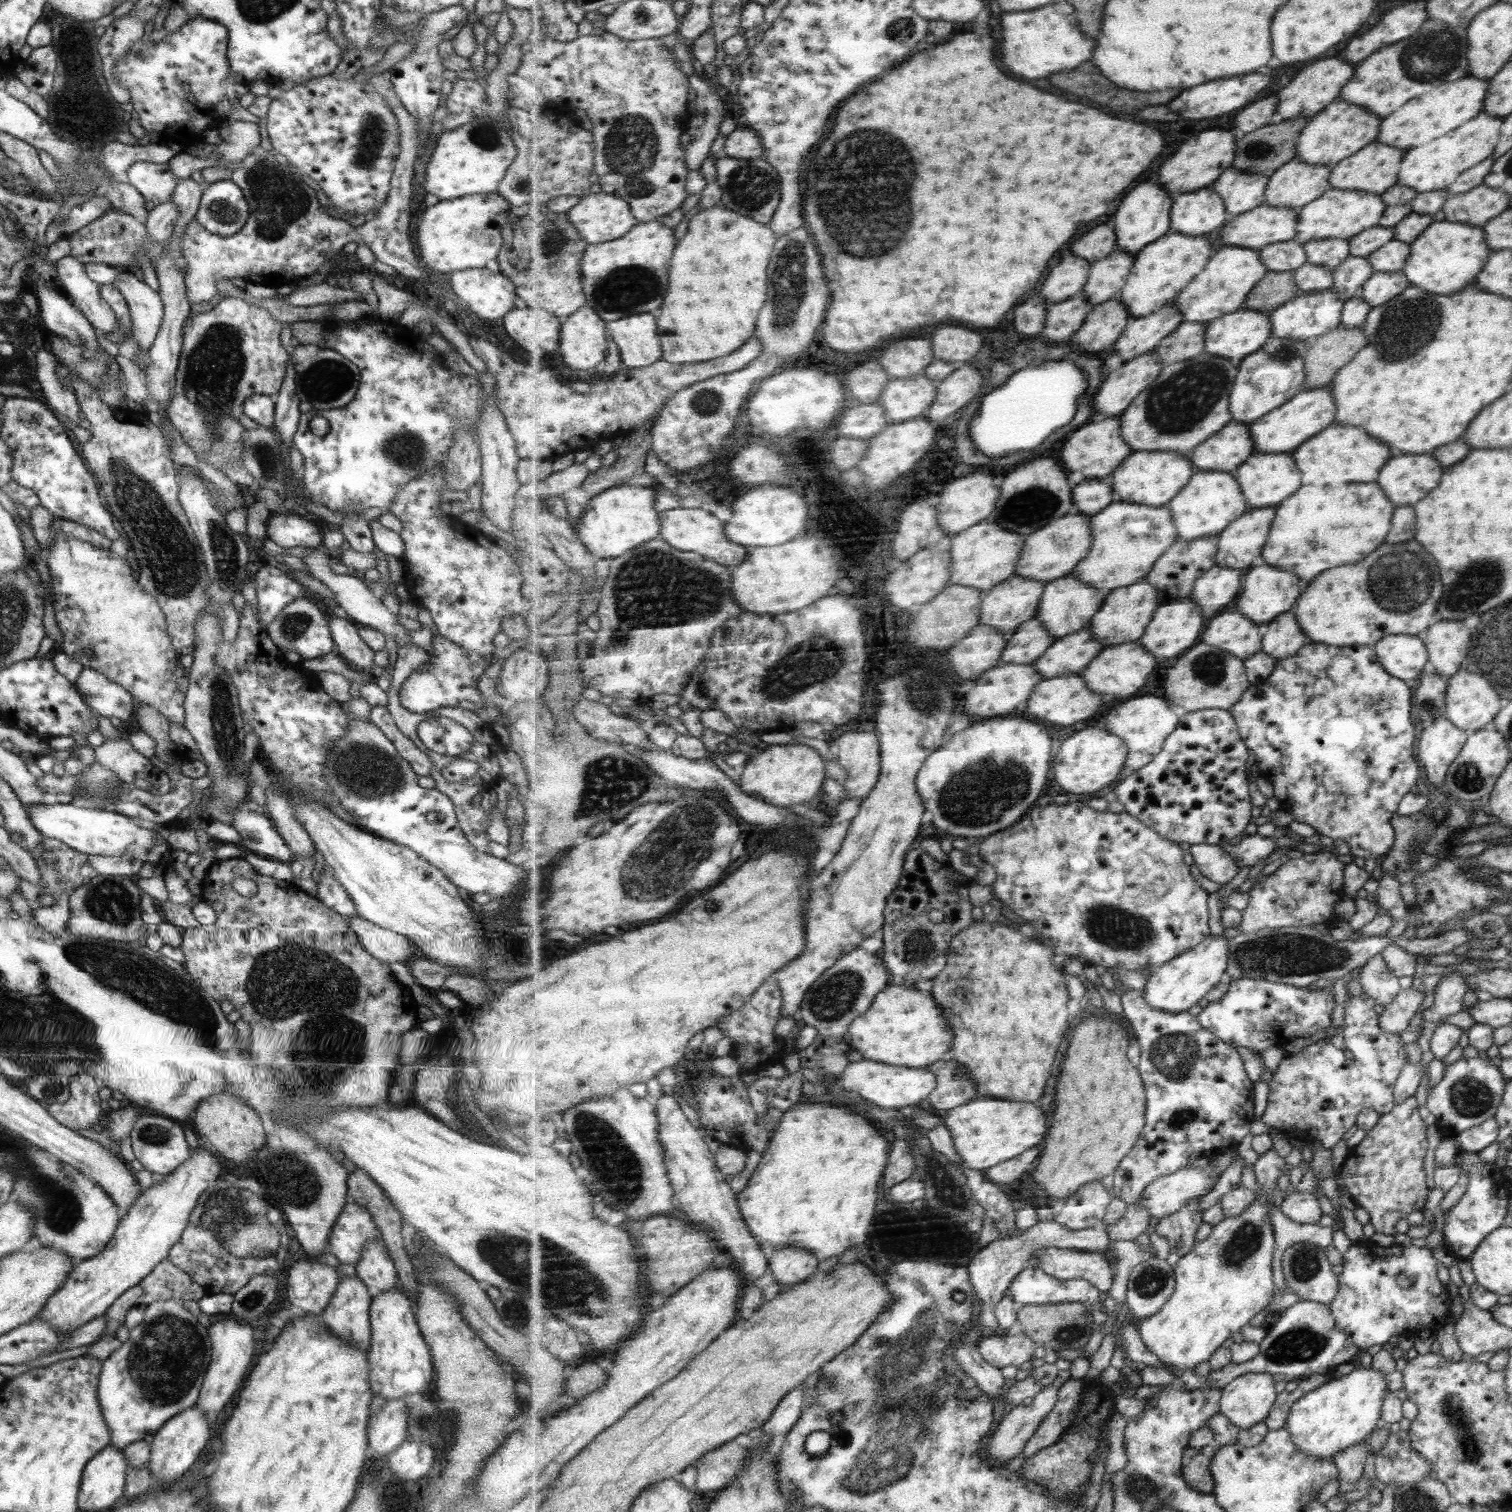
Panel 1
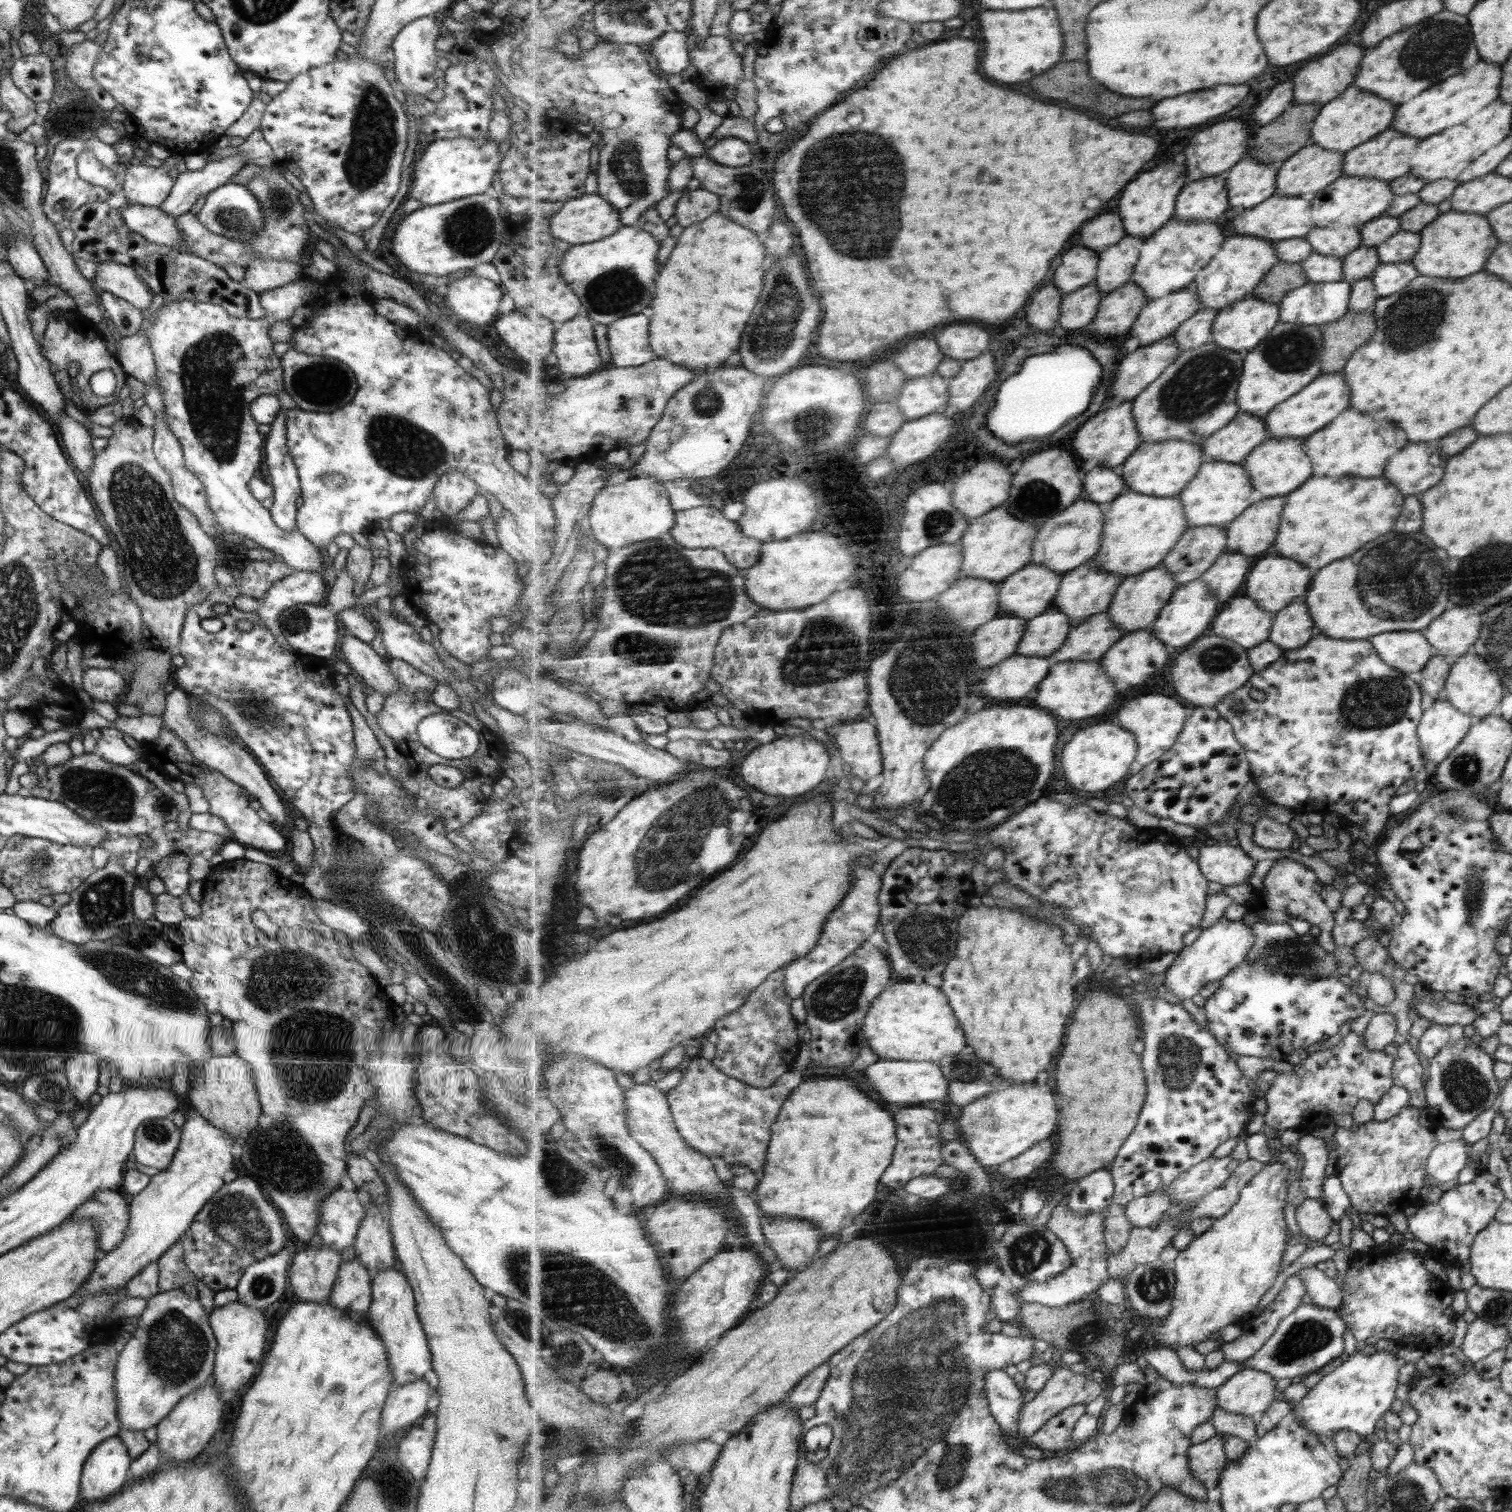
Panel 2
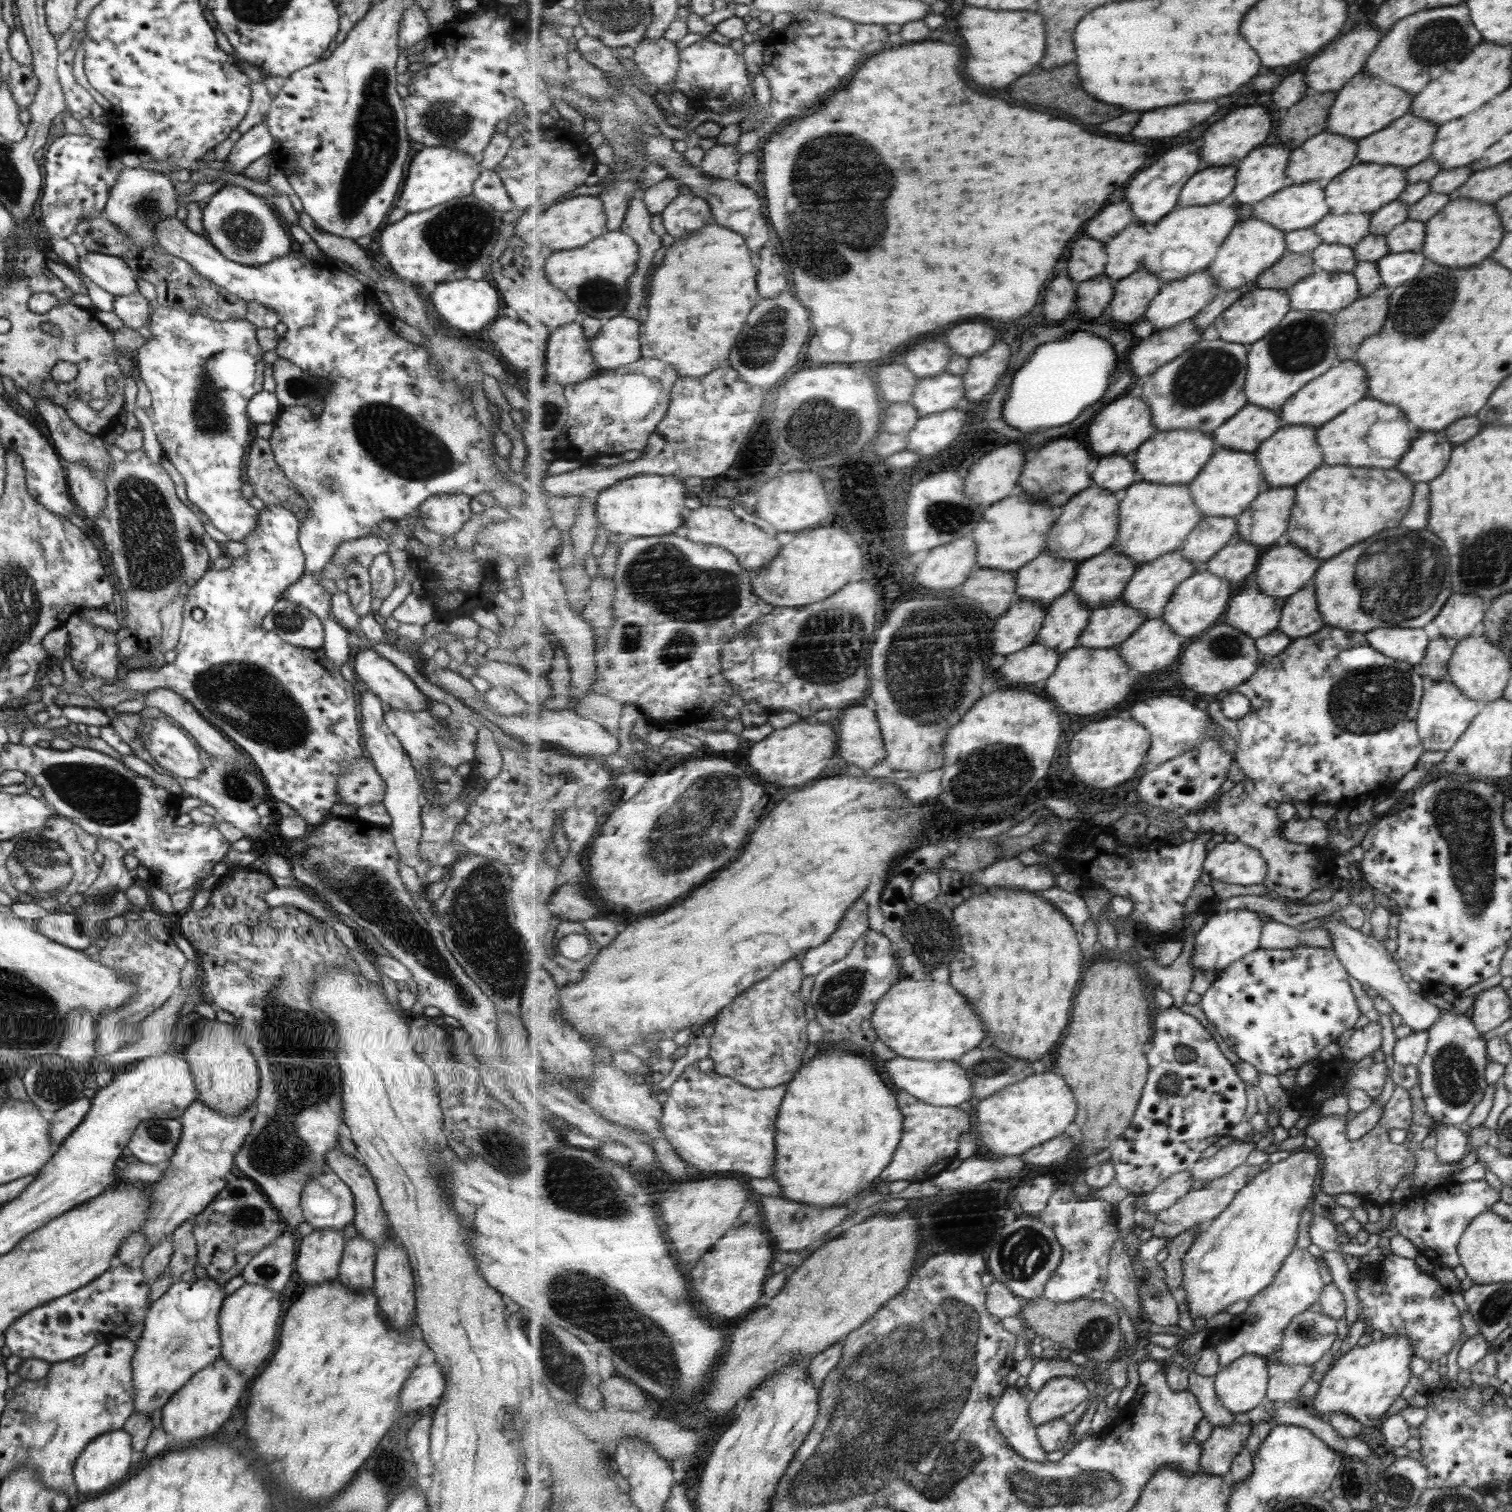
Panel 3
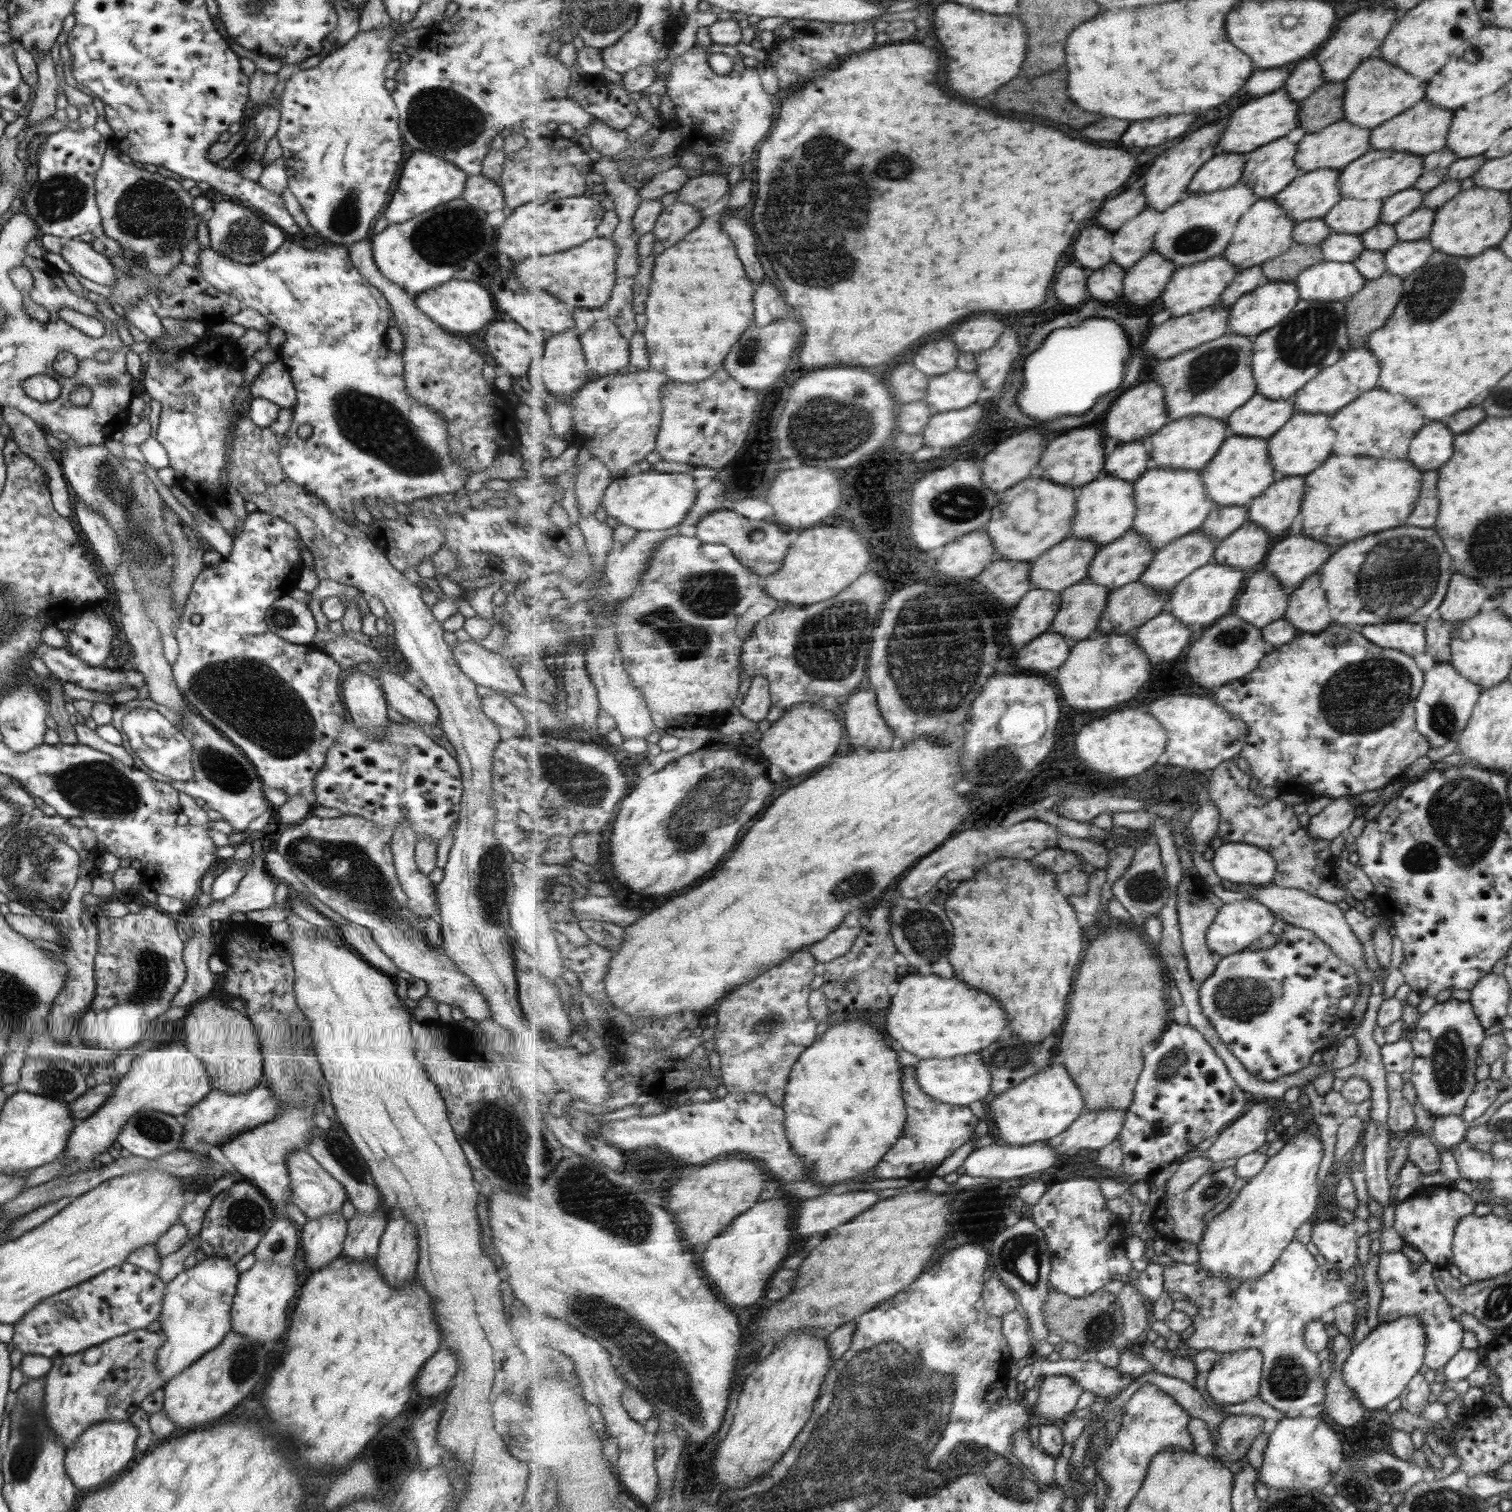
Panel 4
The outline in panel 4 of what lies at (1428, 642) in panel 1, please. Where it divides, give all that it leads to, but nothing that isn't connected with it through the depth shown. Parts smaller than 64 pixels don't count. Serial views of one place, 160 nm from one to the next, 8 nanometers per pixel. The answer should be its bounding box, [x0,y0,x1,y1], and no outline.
[1438,574,1489,626]

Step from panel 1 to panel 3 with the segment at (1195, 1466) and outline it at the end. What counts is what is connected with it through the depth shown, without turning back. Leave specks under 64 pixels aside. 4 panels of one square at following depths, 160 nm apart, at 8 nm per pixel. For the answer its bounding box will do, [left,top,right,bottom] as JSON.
[1203,1423,1253,1476]

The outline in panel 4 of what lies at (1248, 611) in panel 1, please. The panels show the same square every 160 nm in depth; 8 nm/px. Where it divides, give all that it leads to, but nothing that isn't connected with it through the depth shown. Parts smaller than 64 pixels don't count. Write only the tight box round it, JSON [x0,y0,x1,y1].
[1264,533,1335,595]

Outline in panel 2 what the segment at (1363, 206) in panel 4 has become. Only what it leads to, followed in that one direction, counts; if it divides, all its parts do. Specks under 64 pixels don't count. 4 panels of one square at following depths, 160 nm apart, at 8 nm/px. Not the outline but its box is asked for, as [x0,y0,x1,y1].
[1307,226,1361,259]

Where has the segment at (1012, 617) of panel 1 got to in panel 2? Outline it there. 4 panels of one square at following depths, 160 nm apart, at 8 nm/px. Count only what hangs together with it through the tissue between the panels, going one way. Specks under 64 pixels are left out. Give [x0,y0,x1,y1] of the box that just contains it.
[1001,562,1064,620]

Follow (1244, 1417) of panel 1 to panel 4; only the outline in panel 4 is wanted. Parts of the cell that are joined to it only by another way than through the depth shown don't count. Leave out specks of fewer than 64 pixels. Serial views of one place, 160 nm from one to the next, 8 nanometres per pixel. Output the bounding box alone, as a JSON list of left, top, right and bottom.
[1207,1348,1265,1405]

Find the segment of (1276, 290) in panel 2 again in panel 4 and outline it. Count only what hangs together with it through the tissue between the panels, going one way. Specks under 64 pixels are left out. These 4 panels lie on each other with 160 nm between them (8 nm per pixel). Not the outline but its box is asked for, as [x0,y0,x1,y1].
[1263,243,1325,282]

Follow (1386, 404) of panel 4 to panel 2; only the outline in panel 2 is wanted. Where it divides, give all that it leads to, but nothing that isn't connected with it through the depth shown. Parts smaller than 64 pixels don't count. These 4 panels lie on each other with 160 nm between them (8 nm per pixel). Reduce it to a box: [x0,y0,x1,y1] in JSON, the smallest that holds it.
[1305,407,1392,477]

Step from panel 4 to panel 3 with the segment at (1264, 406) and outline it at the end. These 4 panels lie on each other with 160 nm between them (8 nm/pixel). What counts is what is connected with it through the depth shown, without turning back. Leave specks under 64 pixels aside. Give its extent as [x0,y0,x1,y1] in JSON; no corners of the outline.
[1214,403,1284,453]

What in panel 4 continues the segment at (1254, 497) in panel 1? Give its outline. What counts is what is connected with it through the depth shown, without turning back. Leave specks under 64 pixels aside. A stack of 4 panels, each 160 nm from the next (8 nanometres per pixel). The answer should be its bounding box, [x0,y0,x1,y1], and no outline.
[1270,412,1337,476]

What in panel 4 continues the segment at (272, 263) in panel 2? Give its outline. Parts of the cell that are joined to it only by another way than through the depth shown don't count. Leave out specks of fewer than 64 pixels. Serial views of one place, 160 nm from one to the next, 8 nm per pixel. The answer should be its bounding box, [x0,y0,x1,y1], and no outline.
[207,199,287,265]

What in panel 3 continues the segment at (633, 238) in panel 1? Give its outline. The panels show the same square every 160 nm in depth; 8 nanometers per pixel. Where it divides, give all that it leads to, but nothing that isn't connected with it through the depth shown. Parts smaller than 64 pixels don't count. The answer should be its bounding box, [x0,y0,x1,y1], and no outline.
[546,230,641,322]

